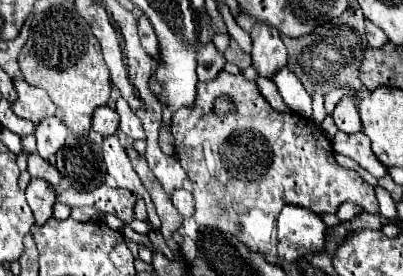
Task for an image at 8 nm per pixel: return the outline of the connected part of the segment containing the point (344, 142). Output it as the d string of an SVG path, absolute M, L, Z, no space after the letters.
M338 132L332 140L332 148L338 154L344 154L348 158L352 158L354 162L358 162L364 170L368 170L372 176L376 176L378 180L382 176L386 176L386 168L380 164L380 160L374 156L372 148L370 148L370 140L366 140L364 132L356 132L356 134L346 134L346 132Z

